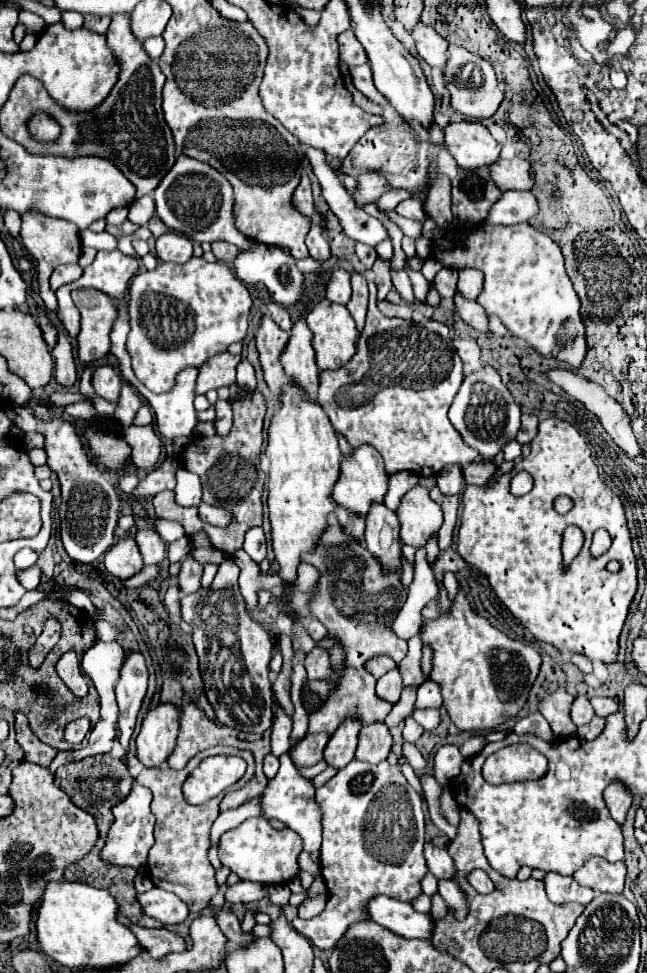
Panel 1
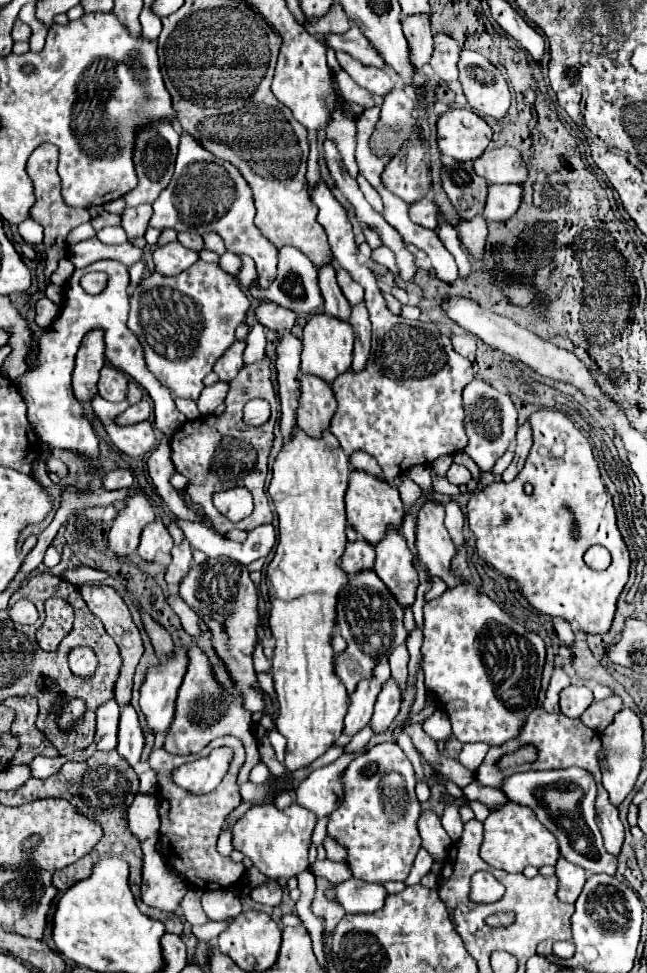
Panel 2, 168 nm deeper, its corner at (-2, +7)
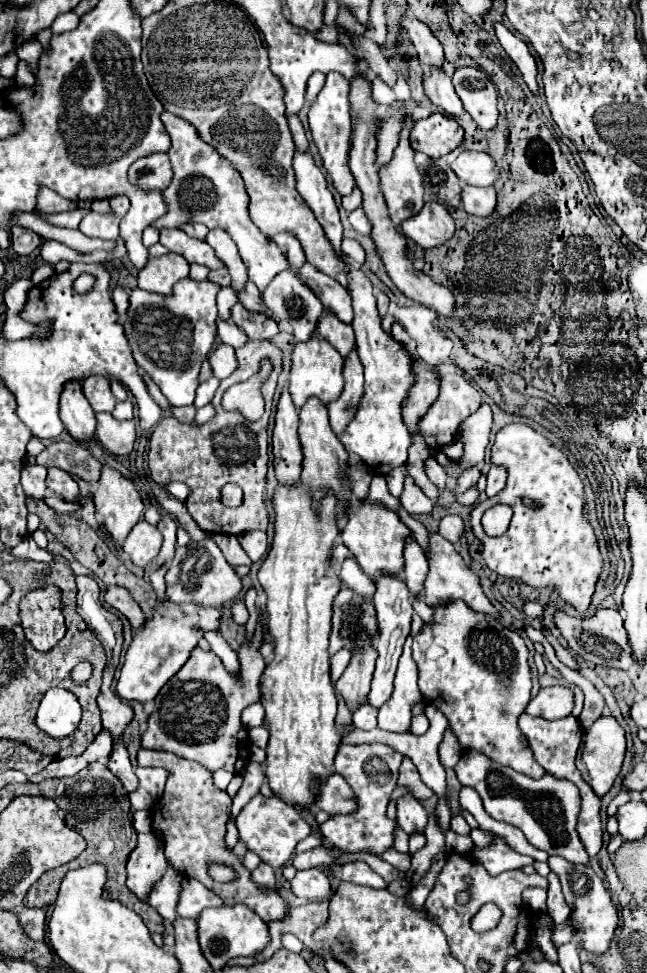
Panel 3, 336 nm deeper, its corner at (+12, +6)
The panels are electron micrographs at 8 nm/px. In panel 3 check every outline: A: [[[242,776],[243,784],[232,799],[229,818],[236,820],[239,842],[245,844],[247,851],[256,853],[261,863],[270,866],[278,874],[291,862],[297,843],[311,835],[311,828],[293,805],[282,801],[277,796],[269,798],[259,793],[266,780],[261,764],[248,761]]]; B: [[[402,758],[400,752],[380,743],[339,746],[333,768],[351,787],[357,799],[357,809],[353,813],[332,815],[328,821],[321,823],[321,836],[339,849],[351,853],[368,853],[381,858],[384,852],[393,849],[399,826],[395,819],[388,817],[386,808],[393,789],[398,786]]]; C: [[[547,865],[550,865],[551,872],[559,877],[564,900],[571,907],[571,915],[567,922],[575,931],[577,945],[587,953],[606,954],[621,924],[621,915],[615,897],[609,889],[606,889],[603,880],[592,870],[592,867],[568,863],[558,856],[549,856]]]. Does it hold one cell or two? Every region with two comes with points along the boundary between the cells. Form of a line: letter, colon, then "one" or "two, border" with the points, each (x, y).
A: two, border (258, 792), (239, 811), (235, 818)
B: one
C: one

